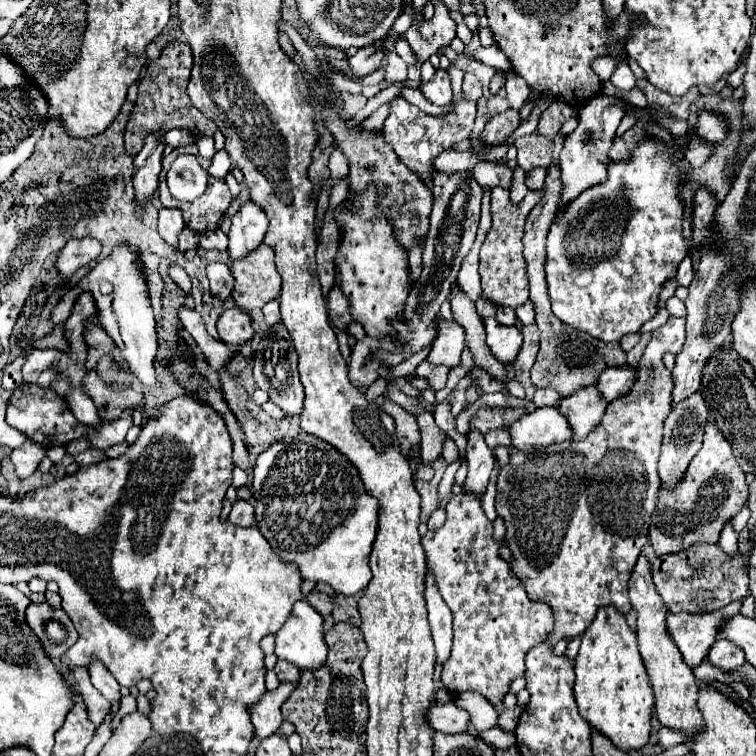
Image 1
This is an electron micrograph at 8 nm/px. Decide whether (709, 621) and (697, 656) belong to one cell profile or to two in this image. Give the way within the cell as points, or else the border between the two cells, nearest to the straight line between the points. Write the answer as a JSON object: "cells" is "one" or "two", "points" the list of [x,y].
{"cells":"one","points":[[700,648]]}

